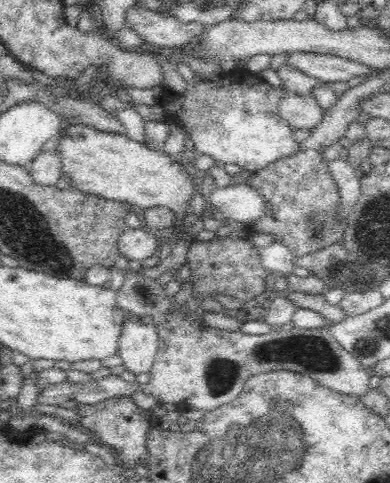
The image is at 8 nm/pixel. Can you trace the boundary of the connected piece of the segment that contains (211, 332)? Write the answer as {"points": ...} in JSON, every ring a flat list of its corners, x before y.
{"points":[[125,273,125,283,116,292,116,308,120,308,134,316,152,316,153,324,156,327,159,340,159,349,156,353,154,364,150,369,150,378,142,387,136,388,146,396,156,398,160,404,175,404,179,410,191,409,202,410,204,413,211,412,215,408,232,402,243,390,246,381,254,375,265,372,284,370,288,372,300,373,312,377,318,384,328,387,340,394,362,396,368,389,369,376,364,365,346,352,336,340,329,329,298,329,292,327,291,330,271,331,261,335,246,335,241,331,226,331,211,328,204,323,203,319,185,320,182,312,169,312,172,299,166,296,163,286,156,279,144,277,144,275,132,276]]}

